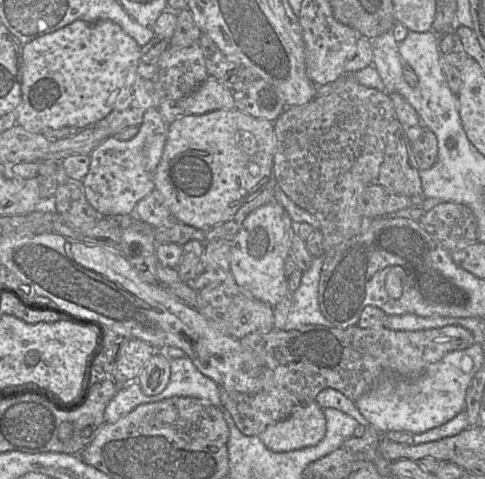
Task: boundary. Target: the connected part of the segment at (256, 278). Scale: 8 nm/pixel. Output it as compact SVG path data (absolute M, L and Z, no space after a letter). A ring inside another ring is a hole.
M273 201L252 211L230 243L230 272L252 297L273 308L287 289L284 261L291 250L292 220L283 206Z

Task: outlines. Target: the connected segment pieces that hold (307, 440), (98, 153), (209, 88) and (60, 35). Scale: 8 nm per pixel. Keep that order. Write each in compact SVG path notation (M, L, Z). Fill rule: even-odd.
M315 401L298 406L287 418L265 428L259 437L273 452L287 452L314 446L326 433L323 410Z
M158 108L148 109L138 133L132 139L118 140L109 136L91 152L89 171L81 182L87 201L102 217L134 215L136 204L155 189L155 172L163 154L167 126Z
M210 75L183 100L187 114L201 115L216 110L235 109L233 92Z
M76 20L23 46L21 102L16 125L31 133L44 129L95 125L129 94L135 81L141 47L110 20Z

